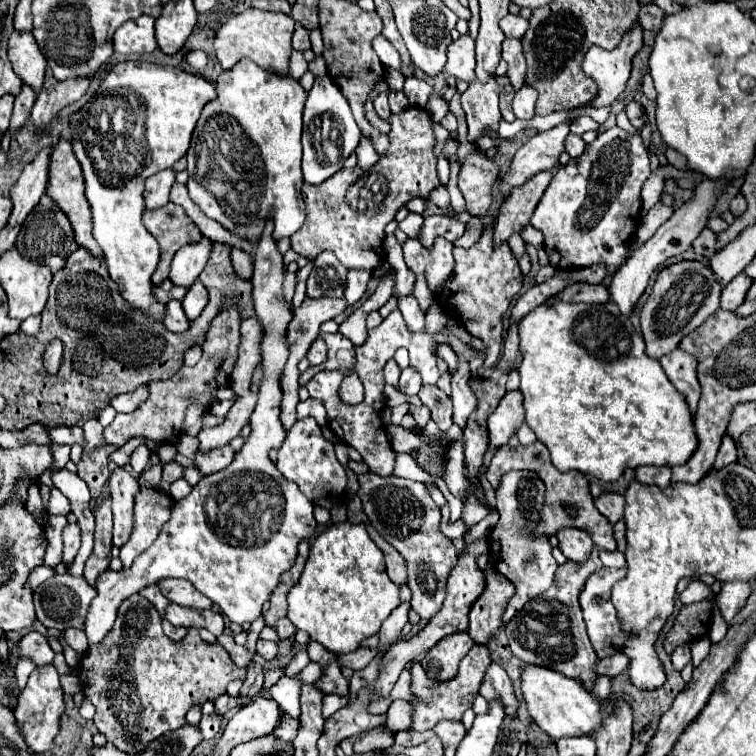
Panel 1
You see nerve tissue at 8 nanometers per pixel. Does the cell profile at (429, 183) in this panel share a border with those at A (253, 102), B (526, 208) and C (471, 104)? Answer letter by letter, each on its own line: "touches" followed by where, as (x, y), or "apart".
A: touches (304, 211)
B: apart
C: apart

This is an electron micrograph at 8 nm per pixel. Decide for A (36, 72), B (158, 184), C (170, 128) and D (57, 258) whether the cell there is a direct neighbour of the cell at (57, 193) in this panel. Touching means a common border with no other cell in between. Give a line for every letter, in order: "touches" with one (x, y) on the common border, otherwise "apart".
A: apart
B: apart
C: touches (86, 199)
D: touches (65, 216)

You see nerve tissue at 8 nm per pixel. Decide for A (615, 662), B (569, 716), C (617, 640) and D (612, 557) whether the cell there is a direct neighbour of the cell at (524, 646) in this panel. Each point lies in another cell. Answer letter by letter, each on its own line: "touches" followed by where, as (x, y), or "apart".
A: touches (594, 667)
B: touches (555, 670)
C: touches (582, 613)
D: touches (599, 558)

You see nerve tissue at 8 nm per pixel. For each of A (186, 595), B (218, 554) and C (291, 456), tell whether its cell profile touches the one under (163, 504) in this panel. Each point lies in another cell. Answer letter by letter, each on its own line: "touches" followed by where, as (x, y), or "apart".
A: apart
B: touches (154, 540)
C: apart

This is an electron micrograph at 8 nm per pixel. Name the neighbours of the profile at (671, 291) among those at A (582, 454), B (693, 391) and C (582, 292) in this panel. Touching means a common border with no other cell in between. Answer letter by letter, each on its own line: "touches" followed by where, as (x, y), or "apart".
A: touches (645, 348)
B: touches (668, 352)
C: apart

